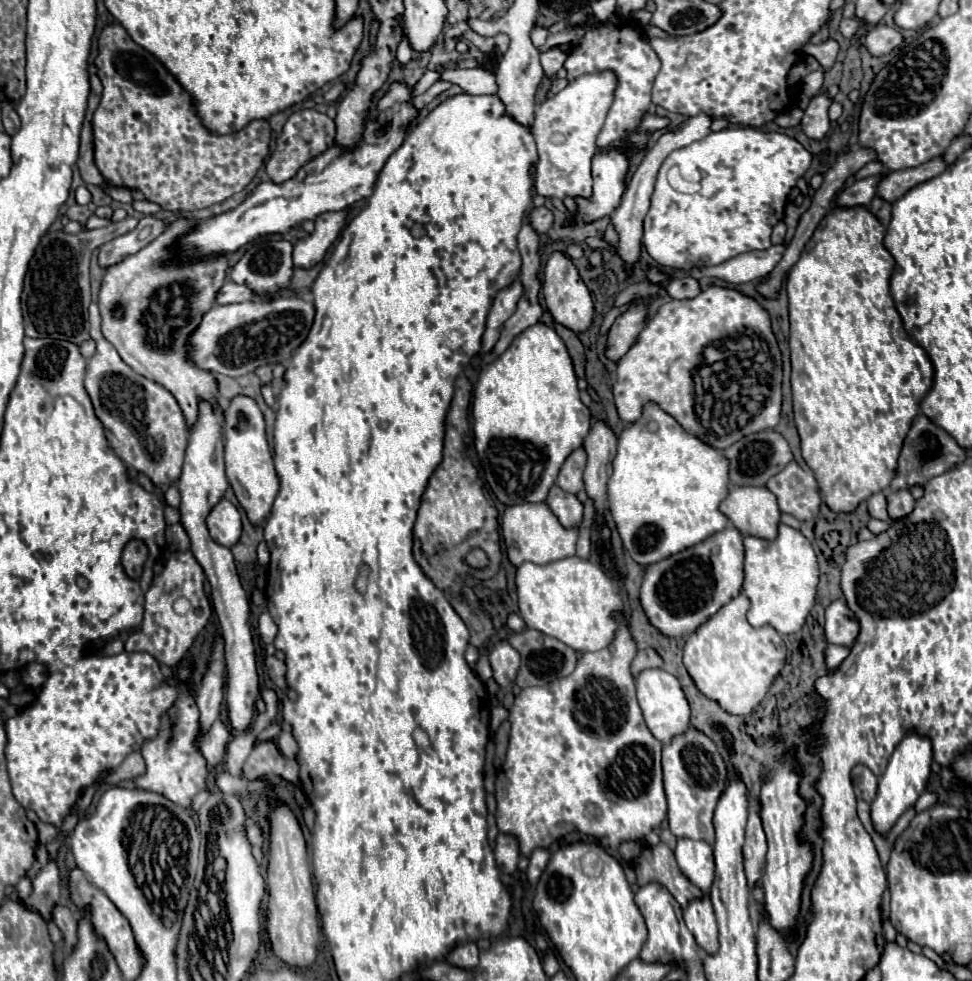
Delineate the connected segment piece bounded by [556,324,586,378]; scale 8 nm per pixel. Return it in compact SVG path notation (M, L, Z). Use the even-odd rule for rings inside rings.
M556 324L556 332L564 340L568 352L570 352L570 358L574 362L574 368L576 368L578 378L584 378L584 362L586 362L586 356L584 356L584 348L582 348L578 336L572 330L568 330L568 328L560 326L560 324Z

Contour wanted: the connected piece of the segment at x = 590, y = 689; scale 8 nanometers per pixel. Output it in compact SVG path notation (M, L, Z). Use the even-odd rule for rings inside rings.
M614 612L614 620L620 626L618 626L618 630L614 634L614 642L610 642L610 646L606 646L600 652L584 652L576 664L576 670L570 676L560 678L558 682L550 682L548 686L524 688L514 698L514 706L512 706L510 718L508 718L512 724L510 746L508 746L504 763L497 769L495 779L496 824L498 824L500 832L512 834L518 838L520 854L526 858L532 854L534 848L548 848L554 840L558 840L560 836L574 832L574 830L584 832L588 836L594 836L606 848L616 848L620 842L626 842L626 840L642 840L648 832L658 828L662 824L662 820L666 818L666 796L664 796L664 788L662 788L662 766L660 766L662 744L650 734L650 730L642 718L642 710L640 710L638 700L636 700L634 676L630 672L630 664L638 652L636 640L632 638L630 626L620 612Z

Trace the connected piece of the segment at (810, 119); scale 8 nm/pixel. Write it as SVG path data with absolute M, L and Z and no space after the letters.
M826 92L814 96L808 104L808 108L804 110L804 118L802 118L802 128L804 132L814 138L814 140L822 140L830 128L830 120L828 120L828 108L832 104L832 98L826 96Z

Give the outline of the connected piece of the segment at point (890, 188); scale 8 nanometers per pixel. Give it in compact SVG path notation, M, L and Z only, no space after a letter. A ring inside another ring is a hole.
M942 156L932 158L930 162L924 162L922 166L910 168L910 170L898 170L898 172L890 172L880 184L878 184L878 196L894 202L898 200L902 194L906 194L910 188L942 174L942 170L946 170L946 162Z

